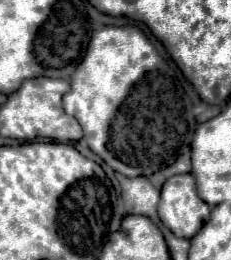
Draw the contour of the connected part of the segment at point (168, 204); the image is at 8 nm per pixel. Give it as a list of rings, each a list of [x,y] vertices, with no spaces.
[[[191,173],[169,177],[161,189],[159,219],[177,237],[191,239],[209,219],[211,207],[199,199]]]

